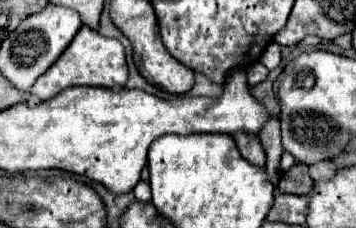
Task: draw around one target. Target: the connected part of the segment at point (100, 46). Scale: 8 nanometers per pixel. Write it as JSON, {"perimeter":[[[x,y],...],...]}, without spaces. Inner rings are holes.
{"perimeter":[[[81,26],[81,30],[75,34],[67,50],[61,54],[59,60],[53,62],[53,66],[47,70],[47,74],[41,74],[35,86],[29,90],[29,94],[37,96],[39,100],[49,100],[57,96],[61,90],[71,86],[99,86],[99,88],[123,88],[127,82],[127,62],[125,62],[125,48],[119,40],[107,38],[97,34],[95,30]]]}

